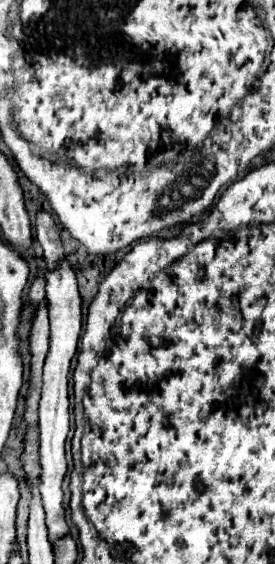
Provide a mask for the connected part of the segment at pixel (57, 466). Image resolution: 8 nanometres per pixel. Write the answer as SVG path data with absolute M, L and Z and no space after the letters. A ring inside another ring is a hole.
M68 260L60 262L60 268L56 272L46 274L48 288L46 288L46 300L48 300L48 318L50 318L50 348L44 360L44 376L42 376L42 398L40 398L40 494L46 510L46 526L48 526L48 538L50 542L56 542L60 536L70 534L70 528L66 524L66 512L64 512L64 492L62 482L68 470L66 464L66 436L68 436L68 424L70 424L70 412L68 412L68 372L70 362L76 352L76 344L80 338L80 326L82 326L82 310L80 310L80 294L76 286L76 276L68 264Z

